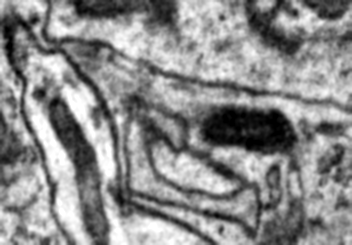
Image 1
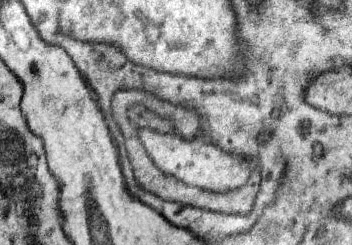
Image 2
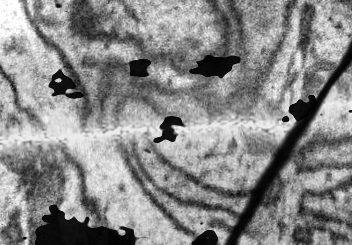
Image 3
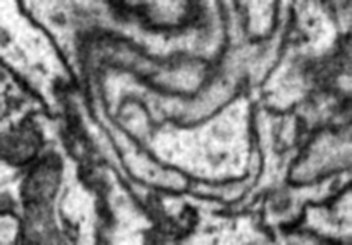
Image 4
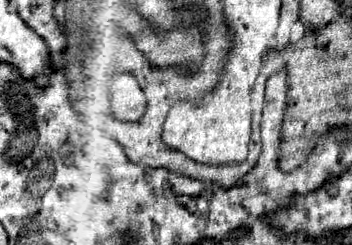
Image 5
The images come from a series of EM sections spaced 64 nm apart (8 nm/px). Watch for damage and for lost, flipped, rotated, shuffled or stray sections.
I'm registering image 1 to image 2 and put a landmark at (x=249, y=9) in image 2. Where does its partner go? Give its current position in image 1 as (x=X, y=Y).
(x=250, y=11)

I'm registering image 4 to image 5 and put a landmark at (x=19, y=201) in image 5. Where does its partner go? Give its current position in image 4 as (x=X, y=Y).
(x=30, y=189)

